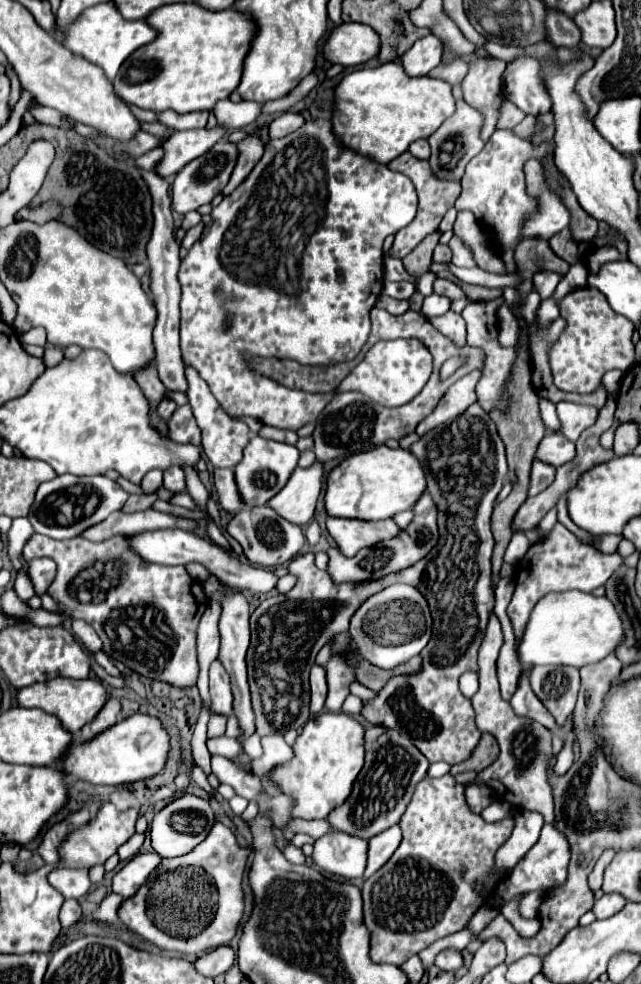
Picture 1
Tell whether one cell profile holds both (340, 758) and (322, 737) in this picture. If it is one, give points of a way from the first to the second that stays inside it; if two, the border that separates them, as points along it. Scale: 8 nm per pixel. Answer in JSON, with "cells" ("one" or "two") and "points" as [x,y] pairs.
{"cells":"one","points":[[330,749]]}

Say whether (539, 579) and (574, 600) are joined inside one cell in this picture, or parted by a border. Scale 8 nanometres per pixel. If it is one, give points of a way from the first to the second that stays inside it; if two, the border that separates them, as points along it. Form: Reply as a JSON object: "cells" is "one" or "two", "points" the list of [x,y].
{"cells":"two","points":[[519,642],[522,640],[532,609],[534,609],[536,603],[544,595],[551,592],[569,590],[593,593]]}

